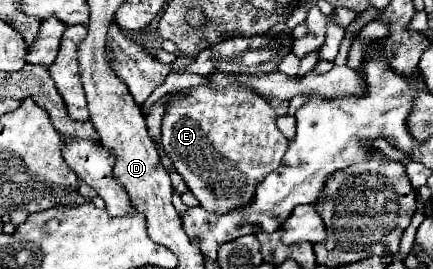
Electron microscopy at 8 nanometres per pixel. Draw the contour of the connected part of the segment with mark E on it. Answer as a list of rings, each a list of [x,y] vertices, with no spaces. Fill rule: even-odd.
[[[197,86],[189,96],[177,96],[167,104],[161,128],[161,144],[165,154],[173,160],[175,170],[183,176],[189,191],[201,202],[201,208],[213,214],[225,214],[235,208],[245,208],[253,200],[255,186],[269,172],[279,168],[289,142],[285,142],[285,136],[277,130],[275,118],[277,114],[269,102],[247,88],[229,86],[223,92],[213,92],[207,86]]]

